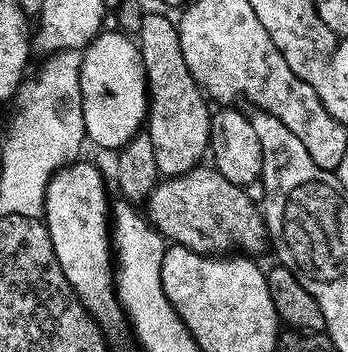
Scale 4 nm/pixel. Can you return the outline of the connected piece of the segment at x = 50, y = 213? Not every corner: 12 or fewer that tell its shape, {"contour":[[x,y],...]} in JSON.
{"contour":[[103,174],[51,177],[47,223],[65,280],[104,332],[125,326]]}

